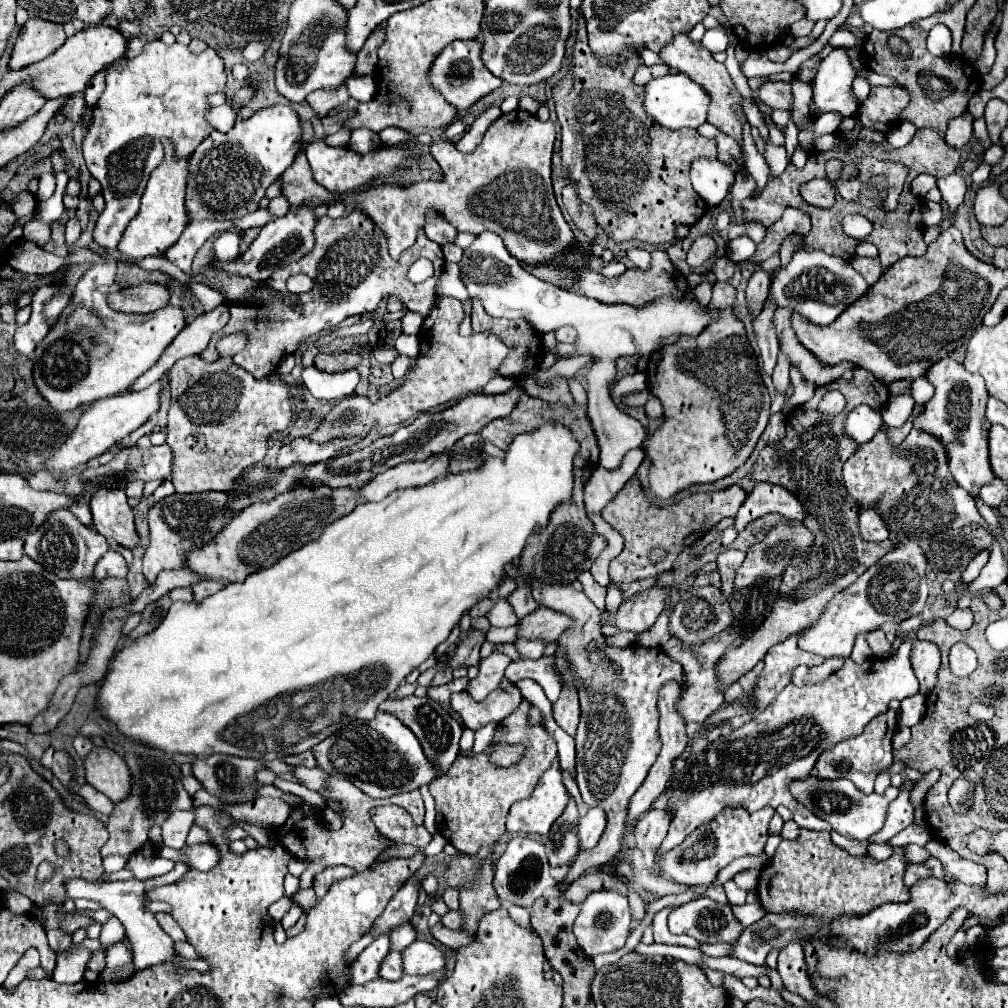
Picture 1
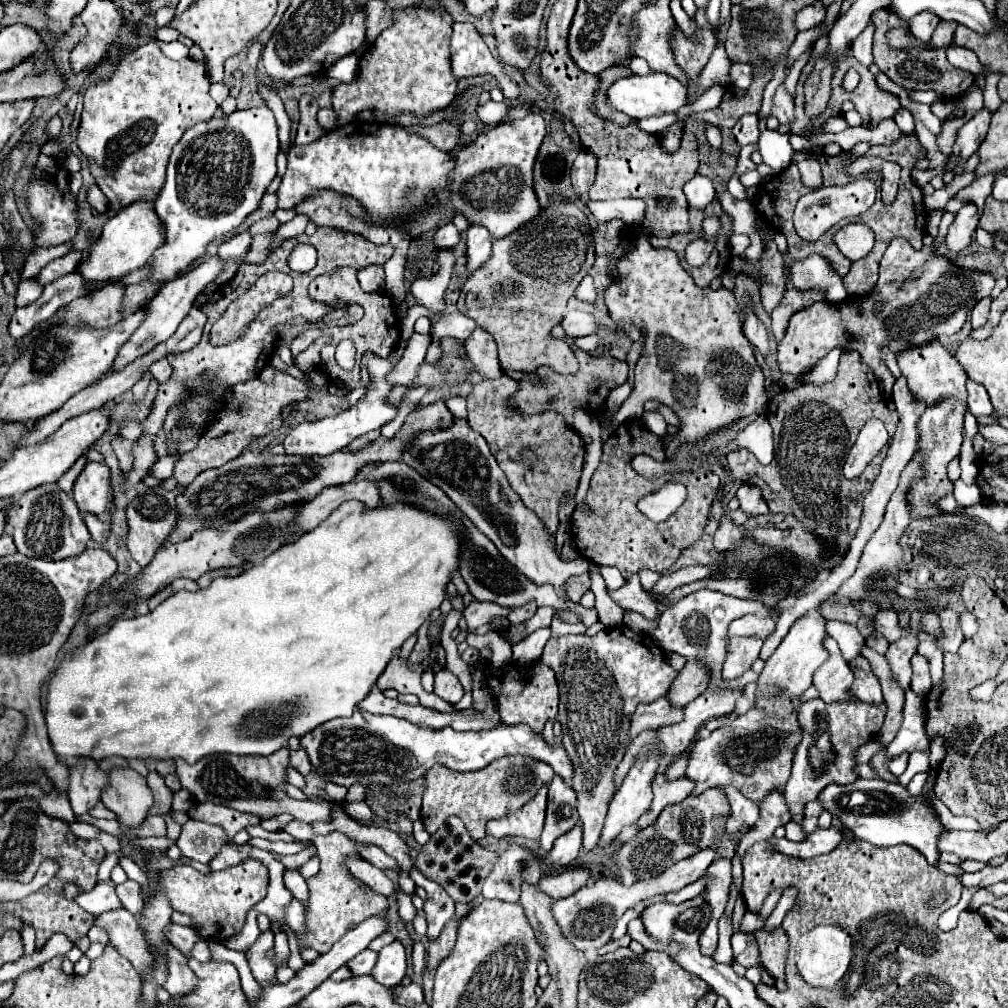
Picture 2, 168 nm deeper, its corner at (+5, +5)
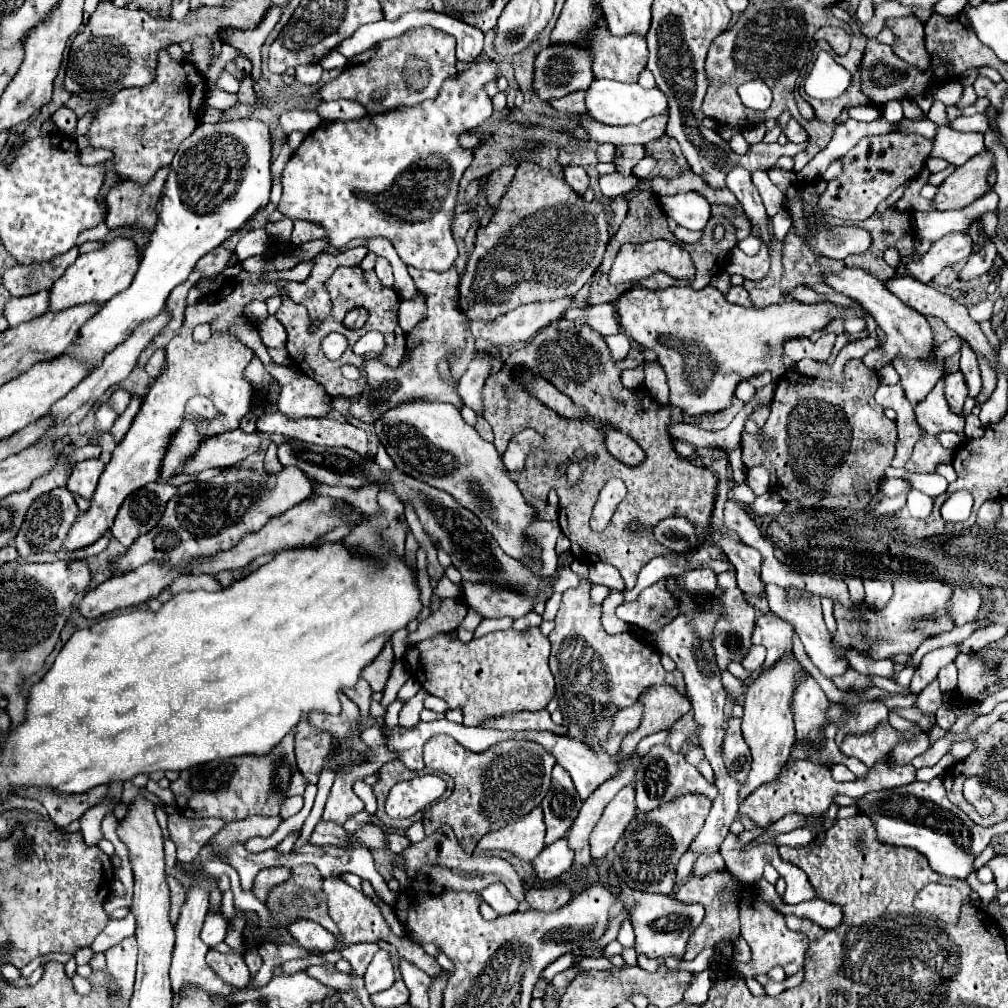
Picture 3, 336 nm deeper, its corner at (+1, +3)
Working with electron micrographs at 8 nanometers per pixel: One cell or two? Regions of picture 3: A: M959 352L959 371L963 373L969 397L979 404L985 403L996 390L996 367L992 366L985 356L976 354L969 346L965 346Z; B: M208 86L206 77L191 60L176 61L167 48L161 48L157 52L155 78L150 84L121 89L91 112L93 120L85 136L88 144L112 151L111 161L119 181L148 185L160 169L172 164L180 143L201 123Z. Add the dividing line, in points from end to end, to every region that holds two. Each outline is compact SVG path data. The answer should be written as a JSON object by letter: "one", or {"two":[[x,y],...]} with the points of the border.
{"A":{"two":[[977,354],[976,360],[982,381],[982,393],[978,397],[978,402]]},"B":"one"}

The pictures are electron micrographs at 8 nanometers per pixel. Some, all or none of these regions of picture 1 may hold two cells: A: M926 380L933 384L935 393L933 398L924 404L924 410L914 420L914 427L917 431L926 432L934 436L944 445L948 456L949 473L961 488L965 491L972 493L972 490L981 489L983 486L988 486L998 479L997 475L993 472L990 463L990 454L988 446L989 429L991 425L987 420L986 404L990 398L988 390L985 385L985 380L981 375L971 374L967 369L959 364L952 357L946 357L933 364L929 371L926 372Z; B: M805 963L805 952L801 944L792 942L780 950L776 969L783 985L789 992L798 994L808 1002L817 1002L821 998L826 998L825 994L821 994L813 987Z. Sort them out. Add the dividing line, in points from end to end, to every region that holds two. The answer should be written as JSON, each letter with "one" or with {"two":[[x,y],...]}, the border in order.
{"A":"one","B":"one"}

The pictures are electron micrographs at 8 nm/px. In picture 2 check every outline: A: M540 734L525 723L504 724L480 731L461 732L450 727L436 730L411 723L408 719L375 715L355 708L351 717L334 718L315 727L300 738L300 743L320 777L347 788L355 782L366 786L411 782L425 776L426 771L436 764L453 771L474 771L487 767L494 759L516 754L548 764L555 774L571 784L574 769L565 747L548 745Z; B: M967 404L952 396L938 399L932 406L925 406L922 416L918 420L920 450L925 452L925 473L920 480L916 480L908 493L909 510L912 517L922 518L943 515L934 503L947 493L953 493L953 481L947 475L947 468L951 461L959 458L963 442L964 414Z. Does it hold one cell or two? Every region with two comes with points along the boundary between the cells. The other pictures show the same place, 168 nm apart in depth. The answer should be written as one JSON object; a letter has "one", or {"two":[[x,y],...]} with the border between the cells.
{"A":"one","B":"one"}

